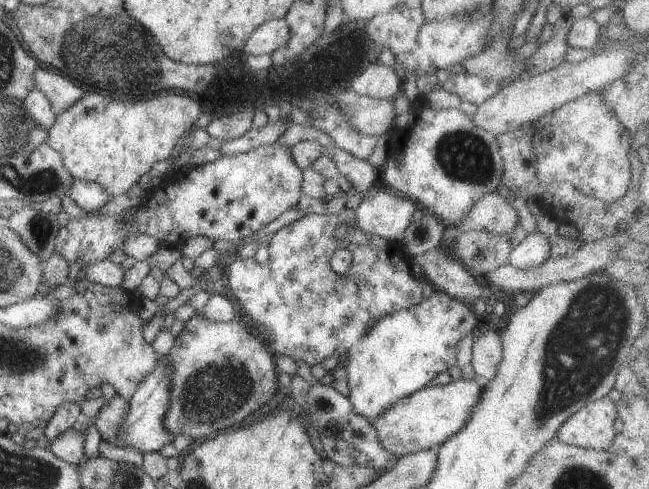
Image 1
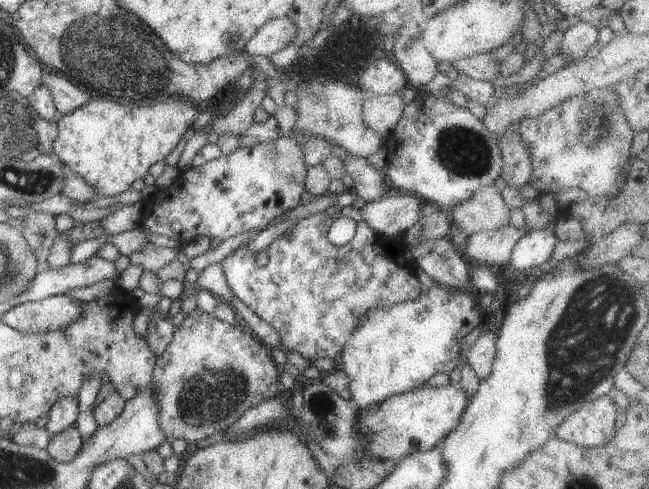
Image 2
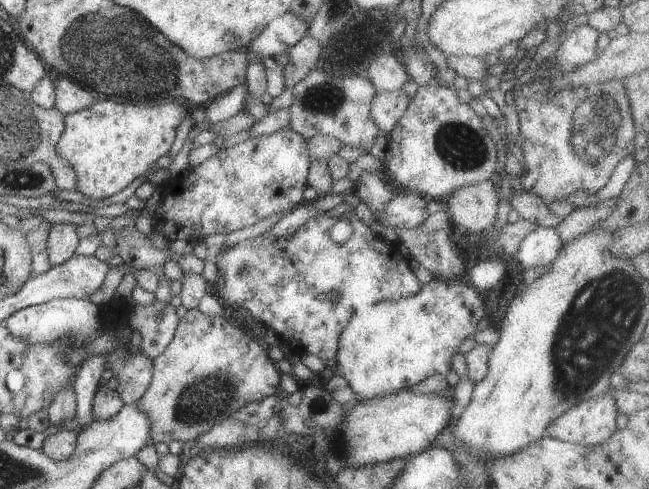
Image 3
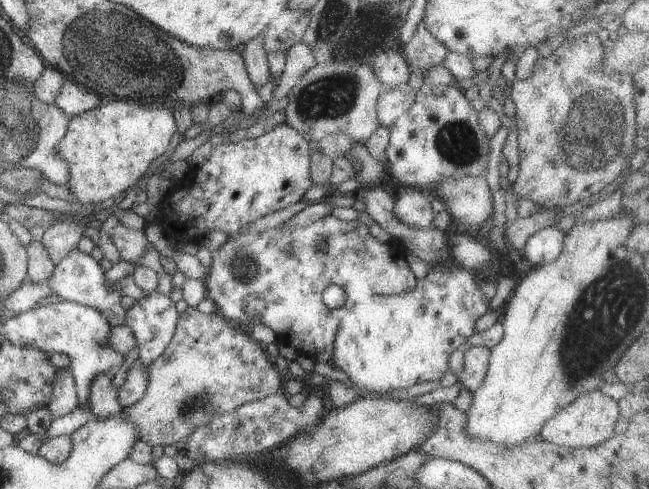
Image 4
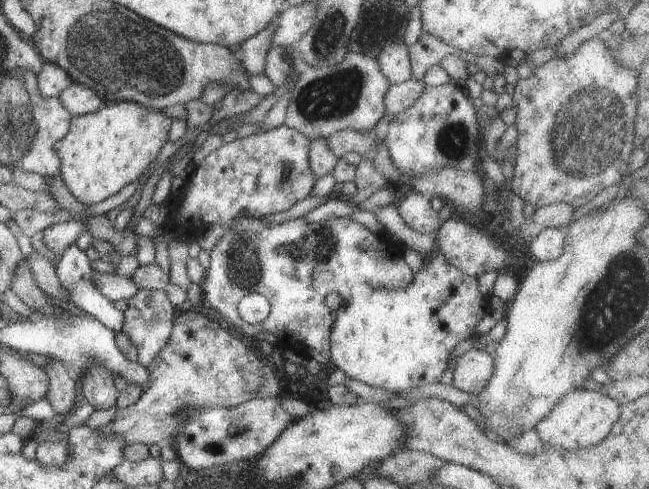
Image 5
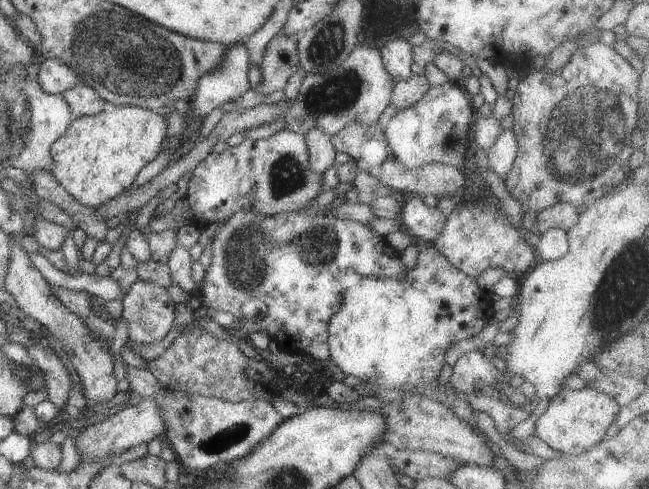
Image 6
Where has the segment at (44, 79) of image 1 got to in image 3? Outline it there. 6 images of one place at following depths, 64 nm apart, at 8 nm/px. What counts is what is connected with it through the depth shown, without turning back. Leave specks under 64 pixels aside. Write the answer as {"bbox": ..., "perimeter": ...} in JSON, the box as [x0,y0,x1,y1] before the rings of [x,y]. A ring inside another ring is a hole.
{"bbox":[54,75,98,115],"perimeter":[[[61,75],[55,77],[57,77],[54,82],[56,84],[55,108],[64,115],[91,107],[98,98],[98,94],[93,94],[69,77]]]}

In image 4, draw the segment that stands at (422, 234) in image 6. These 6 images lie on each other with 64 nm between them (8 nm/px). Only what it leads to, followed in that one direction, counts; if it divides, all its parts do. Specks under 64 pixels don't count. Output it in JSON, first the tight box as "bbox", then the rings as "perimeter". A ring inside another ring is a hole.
{"bbox":[395,189,436,229],"perimeter":[[[412,189],[401,198],[395,199],[396,218],[412,229],[430,229],[432,220],[436,218],[430,203],[431,195]]]}

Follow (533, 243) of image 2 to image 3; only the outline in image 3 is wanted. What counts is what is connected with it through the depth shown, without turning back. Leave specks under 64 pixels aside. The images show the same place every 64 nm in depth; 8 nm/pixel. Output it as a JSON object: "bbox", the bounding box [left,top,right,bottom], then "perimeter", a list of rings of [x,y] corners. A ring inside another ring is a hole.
{"bbox":[512,227,562,269],"perimeter":[[[538,227],[520,242],[512,259],[518,259],[520,266],[524,269],[544,267],[553,263],[562,246],[557,228]]]}

